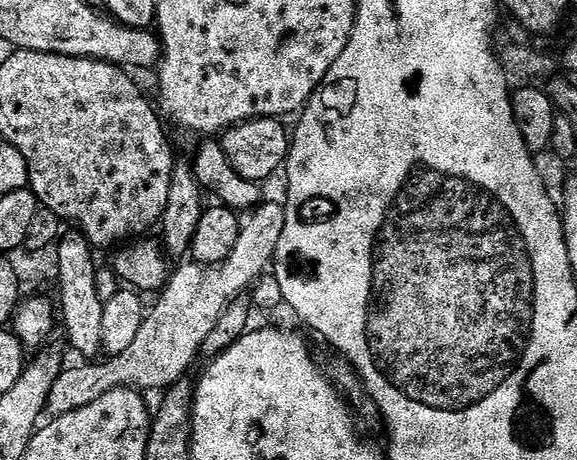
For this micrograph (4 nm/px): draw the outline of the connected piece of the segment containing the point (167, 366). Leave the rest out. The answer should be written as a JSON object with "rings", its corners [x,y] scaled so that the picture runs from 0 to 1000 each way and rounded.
{"rings":[[[463,441],[437,452],[416,485],[411,535],[404,535],[404,552],[397,552],[386,574],[326,570],[295,593],[289,615],[274,637],[276,654],[260,663],[253,691],[244,700],[231,752],[180,780],[180,791],[135,787],[125,800],[123,793],[111,798],[99,830],[92,830],[92,848],[85,848],[80,902],[94,909],[140,891],[140,883],[168,874],[175,857],[189,857],[189,848],[198,843],[282,852],[314,826],[340,774],[347,772],[355,735],[369,709],[376,709],[378,693],[390,683],[395,665],[416,650],[471,580],[480,526],[487,526],[487,509],[494,509],[497,454],[489,441]]]}

